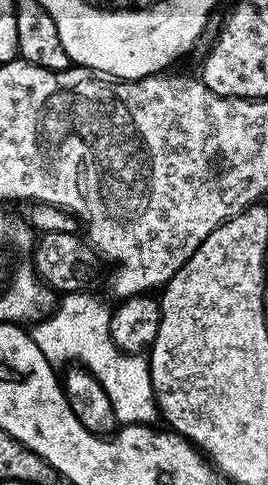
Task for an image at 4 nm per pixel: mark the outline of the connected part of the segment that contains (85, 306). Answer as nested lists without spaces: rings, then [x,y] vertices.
[[[74,291],[65,294],[63,298],[57,302],[53,312],[46,319],[41,319],[31,328],[30,334],[34,345],[38,345],[38,349],[42,349],[42,353],[47,359],[53,361],[59,361],[59,359],[72,359],[68,361],[75,361],[79,366],[82,366],[91,373],[92,376],[102,385],[102,389],[106,389],[106,397],[110,397],[110,405],[114,405],[114,413],[116,414],[117,424],[120,425],[152,425],[155,424],[158,419],[158,408],[156,406],[156,398],[152,392],[152,378],[150,377],[150,369],[148,368],[148,360],[143,354],[140,353],[129,353],[126,351],[119,351],[114,345],[114,341],[110,337],[110,321],[112,320],[112,311],[110,307],[107,307],[104,303],[99,303],[98,300],[92,296],[92,293],[85,293],[82,291]]]

